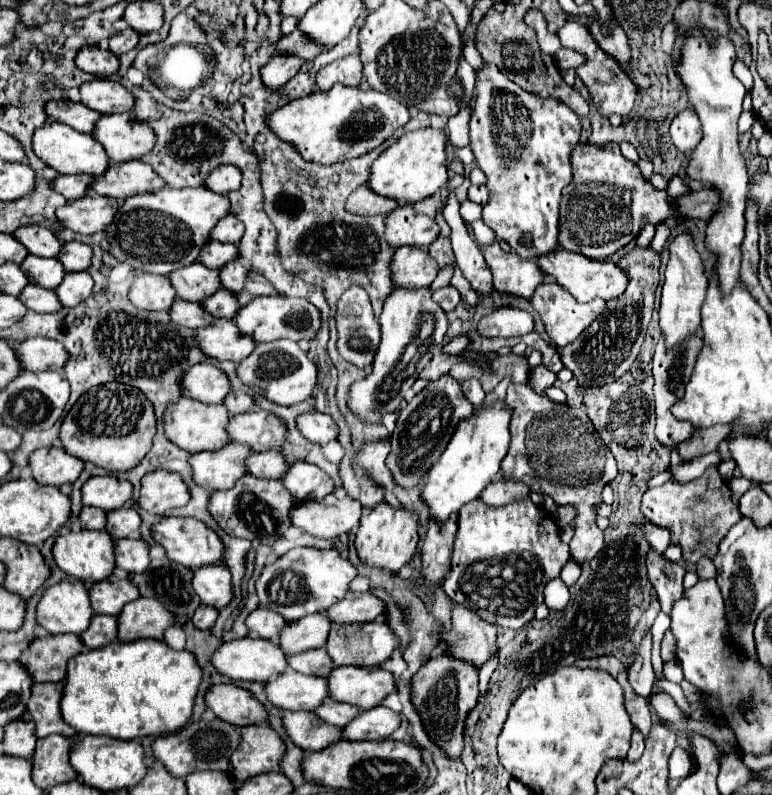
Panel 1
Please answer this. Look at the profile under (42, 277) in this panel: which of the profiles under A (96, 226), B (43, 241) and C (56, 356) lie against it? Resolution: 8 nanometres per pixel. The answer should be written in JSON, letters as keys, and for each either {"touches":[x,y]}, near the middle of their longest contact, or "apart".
{"A":"apart","B":{"touches":[42,256]},"C":"apart"}

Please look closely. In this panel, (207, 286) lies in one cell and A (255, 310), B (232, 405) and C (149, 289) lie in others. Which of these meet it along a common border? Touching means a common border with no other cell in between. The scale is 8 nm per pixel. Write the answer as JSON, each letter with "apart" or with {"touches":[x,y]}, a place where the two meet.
{"A":"apart","B":"apart","C":{"touches":[172,286]}}

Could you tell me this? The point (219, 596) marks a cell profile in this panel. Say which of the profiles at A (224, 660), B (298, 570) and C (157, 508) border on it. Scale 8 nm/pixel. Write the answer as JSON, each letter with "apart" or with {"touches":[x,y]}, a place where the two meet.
{"A":"apart","B":"apart","C":"apart"}

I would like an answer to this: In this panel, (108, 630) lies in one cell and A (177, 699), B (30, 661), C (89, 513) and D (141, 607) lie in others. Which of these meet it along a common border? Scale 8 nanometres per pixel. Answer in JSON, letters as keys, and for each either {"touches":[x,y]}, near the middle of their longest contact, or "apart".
{"A":{"touches":[100,646]},"B":{"touches":[81,642]},"C":"apart","D":{"touches":[117,627]}}

